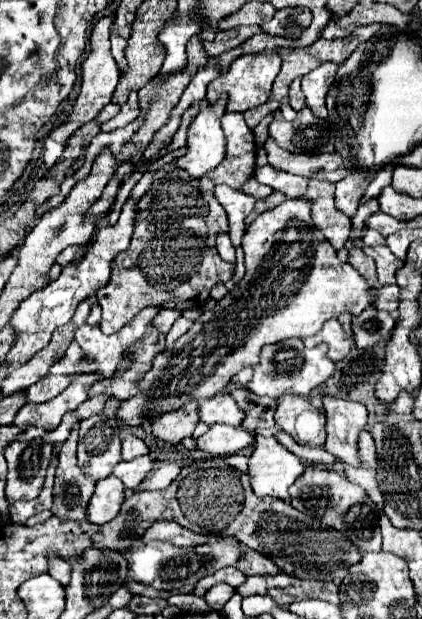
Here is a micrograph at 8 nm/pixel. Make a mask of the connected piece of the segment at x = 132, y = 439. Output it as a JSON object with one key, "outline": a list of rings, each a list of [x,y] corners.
{"outline":[[[121,428],[121,444],[123,444],[123,460],[147,454],[147,444],[135,434],[131,434],[127,428]]]}

